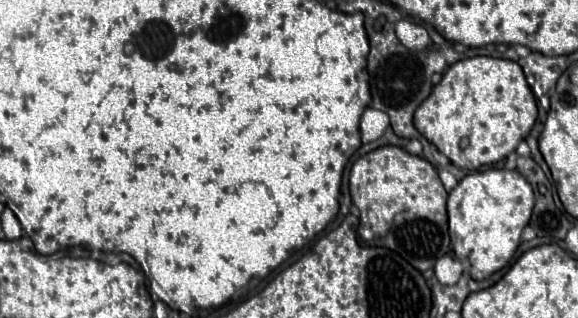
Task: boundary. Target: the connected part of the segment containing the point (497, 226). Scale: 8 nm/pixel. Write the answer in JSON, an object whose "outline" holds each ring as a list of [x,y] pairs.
{"outline":[[[488,168],[484,172],[472,172],[466,174],[458,186],[448,196],[448,230],[452,240],[452,250],[458,260],[466,266],[470,276],[474,280],[486,280],[496,270],[502,270],[512,260],[524,226],[530,220],[534,208],[534,192],[530,182],[518,172],[518,170],[506,170],[506,168]]]}

